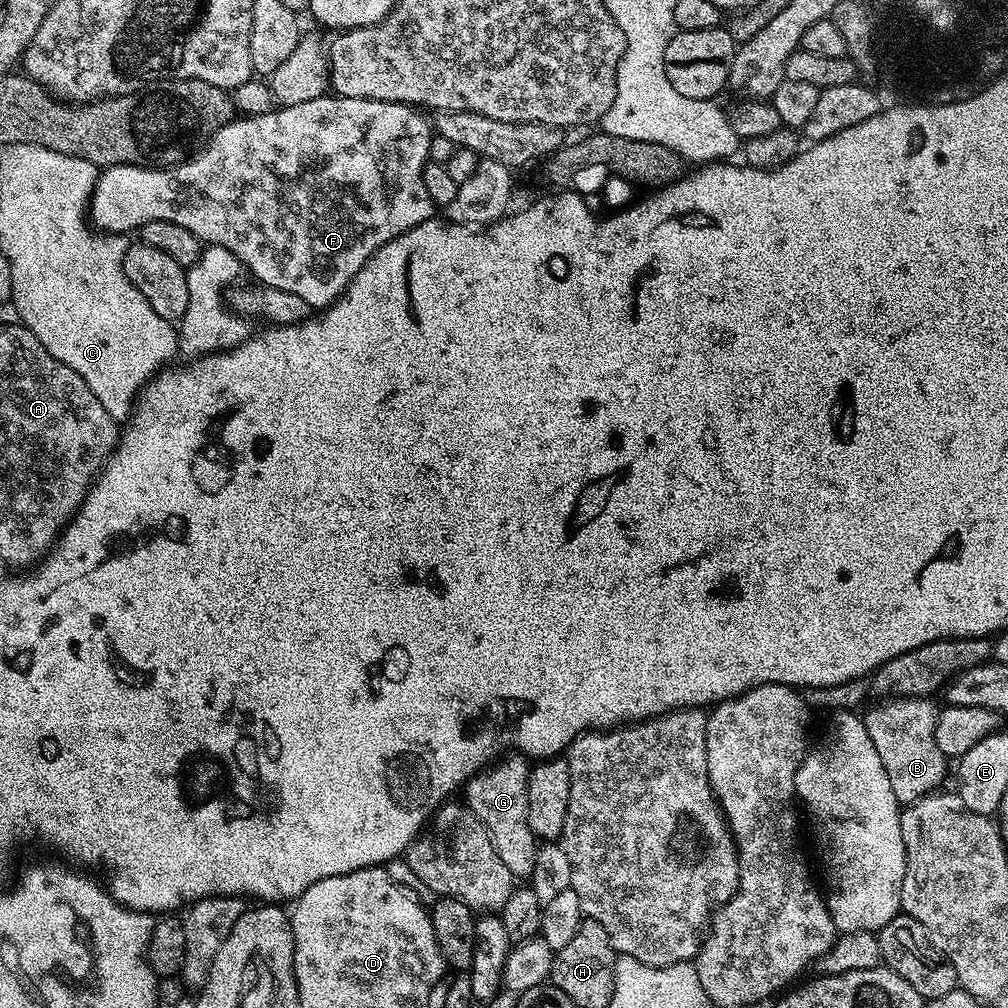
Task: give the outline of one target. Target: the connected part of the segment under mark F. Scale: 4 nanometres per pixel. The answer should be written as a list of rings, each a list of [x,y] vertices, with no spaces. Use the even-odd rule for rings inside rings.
[[[325,94],[310,102],[285,104],[277,110],[260,115],[245,115],[234,118],[231,123],[218,129],[207,145],[188,157],[181,164],[170,168],[139,168],[129,164],[114,164],[103,169],[96,181],[96,189],[90,201],[90,220],[97,229],[106,234],[128,234],[138,230],[146,222],[174,222],[186,226],[205,245],[220,244],[230,250],[245,269],[248,268],[260,279],[265,288],[277,288],[286,294],[302,298],[312,310],[323,310],[344,293],[348,283],[366,266],[366,262],[386,242],[398,238],[406,230],[422,222],[433,219],[434,205],[423,181],[423,170],[429,163],[428,151],[434,135],[434,128],[419,116],[421,113],[409,104],[395,104],[389,100],[367,100],[366,98],[346,98],[335,94]]]

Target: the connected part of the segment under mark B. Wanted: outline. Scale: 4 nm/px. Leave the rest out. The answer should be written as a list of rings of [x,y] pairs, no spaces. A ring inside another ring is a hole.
[[[884,698],[862,716],[870,742],[874,742],[874,750],[878,750],[882,766],[886,766],[894,798],[902,806],[933,795],[943,785],[940,783],[944,780],[946,757],[935,742],[938,708],[932,703],[928,698]]]

